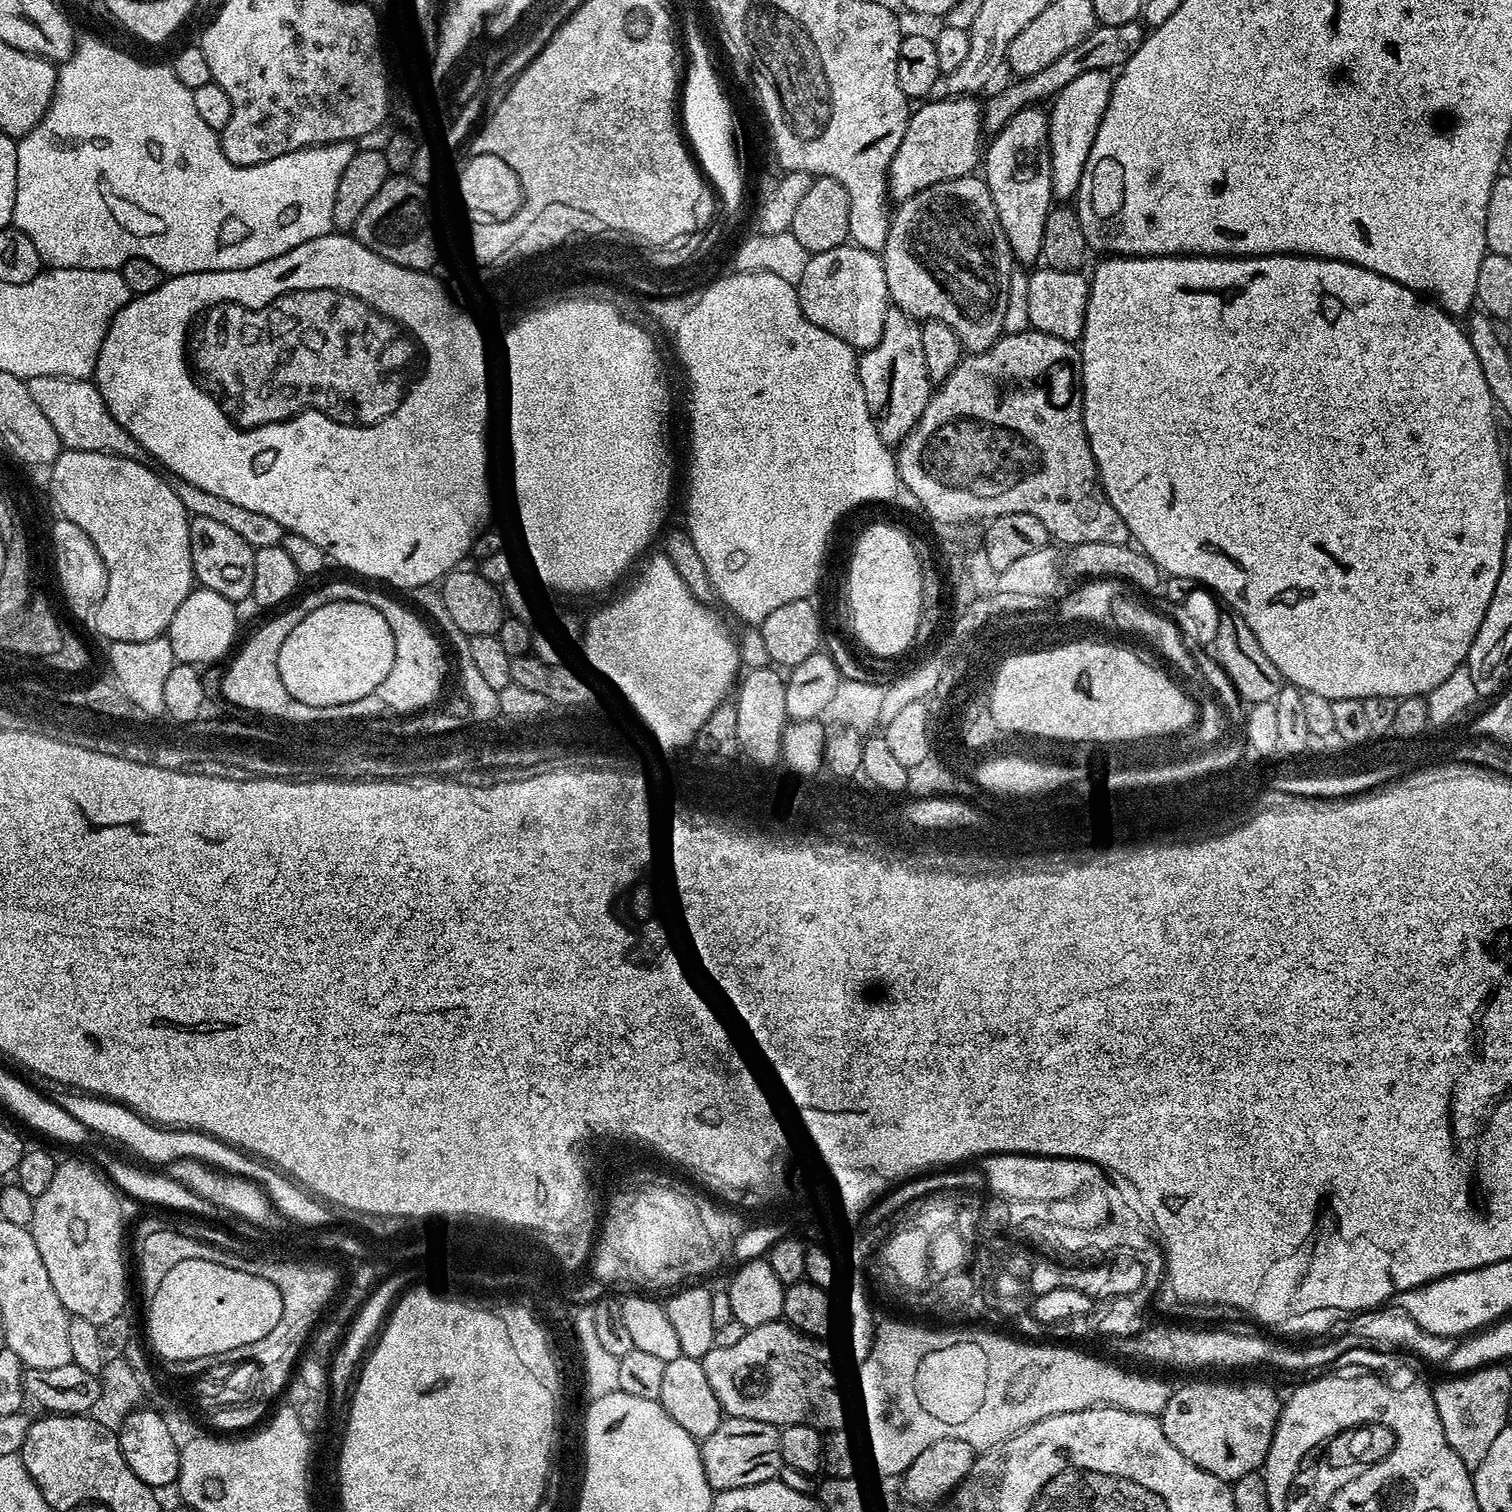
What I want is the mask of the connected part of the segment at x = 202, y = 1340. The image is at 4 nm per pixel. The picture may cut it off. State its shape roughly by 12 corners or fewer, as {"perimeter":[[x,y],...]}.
{"perimeter":[[202,1258],[151,1289],[148,1340],[167,1362],[266,1338],[266,1278]]}

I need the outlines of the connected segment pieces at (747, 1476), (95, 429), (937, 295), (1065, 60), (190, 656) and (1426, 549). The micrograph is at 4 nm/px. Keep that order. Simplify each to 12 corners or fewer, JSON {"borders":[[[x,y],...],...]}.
{"borders":[[[721,1419],[699,1441],[704,1484],[765,1483],[769,1425]],[[30,378],[65,449],[141,459],[91,379]],[[976,174],[899,201],[891,303],[1003,329],[1014,257]],[[1101,24],[1046,70],[1013,79],[982,104],[1000,132],[1018,110],[1051,101],[1078,74],[1119,69],[1145,25]],[[201,587],[168,623],[179,663],[223,661],[234,648],[233,601]],[[1113,256],[1108,501],[1289,685],[1427,697],[1504,565],[1468,333]]]}

